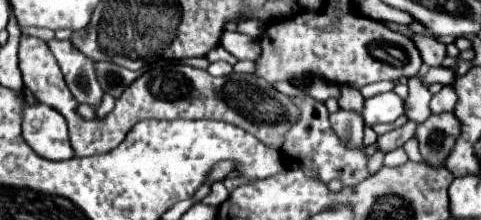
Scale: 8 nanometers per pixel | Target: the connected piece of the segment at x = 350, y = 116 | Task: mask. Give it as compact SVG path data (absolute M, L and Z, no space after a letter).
M338 109L336 113L330 115L330 121L332 121L332 129L336 129L336 133L340 133L340 137L344 137L350 145L360 145L362 143L360 113Z

